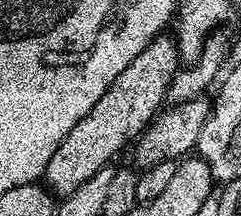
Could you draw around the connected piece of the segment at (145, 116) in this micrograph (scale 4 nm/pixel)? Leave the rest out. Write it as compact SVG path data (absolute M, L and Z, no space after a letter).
M167 32L159 34L146 48L136 50L137 57L130 62L129 68L125 68L125 72L121 72L121 76L117 76L117 80L113 80L113 84L109 84L109 88L103 92L101 100L97 100L97 104L93 104L91 111L71 129L69 136L65 136L65 140L61 140L57 152L53 152L53 156L49 160L45 175L46 189L52 195L69 195L77 188L81 188L81 184L85 184L85 180L93 177L98 170L111 166L114 158L122 152L123 145L126 142L134 143L139 135L151 125L155 115L160 113L167 98L167 89L171 87L171 79L181 69L181 63L179 63L180 43L174 37L171 39L169 35L170 33Z

